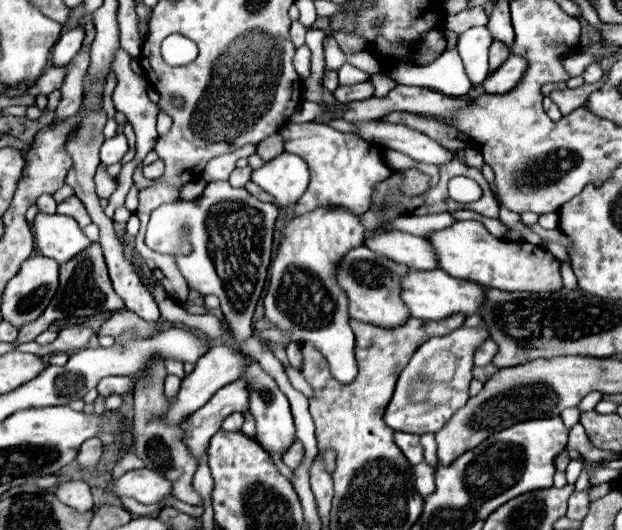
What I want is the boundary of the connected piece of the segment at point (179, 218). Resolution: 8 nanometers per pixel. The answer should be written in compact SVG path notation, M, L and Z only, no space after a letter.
M210 182L202 196L192 202L178 200L172 204L158 206L148 222L146 244L152 250L162 254L176 256L178 268L190 288L200 294L216 294L220 298L220 308L228 320L228 326L234 332L236 346L240 340L246 340L252 334L252 312L262 294L270 254L274 240L274 224L278 218L278 208L268 202L260 202L246 188L232 188L228 182Z

